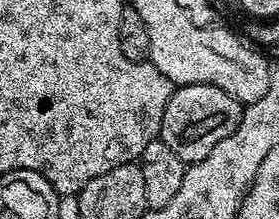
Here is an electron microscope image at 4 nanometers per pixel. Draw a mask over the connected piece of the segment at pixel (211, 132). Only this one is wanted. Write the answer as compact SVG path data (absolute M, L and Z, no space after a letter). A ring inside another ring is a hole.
M180 85L168 99L168 107L164 107L164 119L160 139L180 159L193 163L204 159L220 139L228 139L242 118L243 104L237 101L228 91L220 91L220 87L211 85Z

